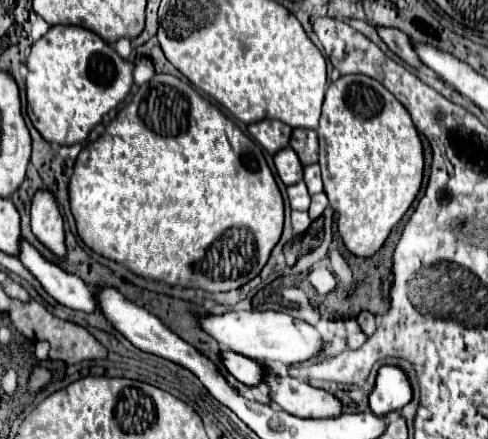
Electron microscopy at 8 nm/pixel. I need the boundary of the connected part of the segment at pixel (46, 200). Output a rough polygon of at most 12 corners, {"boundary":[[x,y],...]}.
{"boundary":[[39,191],[31,205],[33,235],[67,257],[63,217],[55,197]]}

